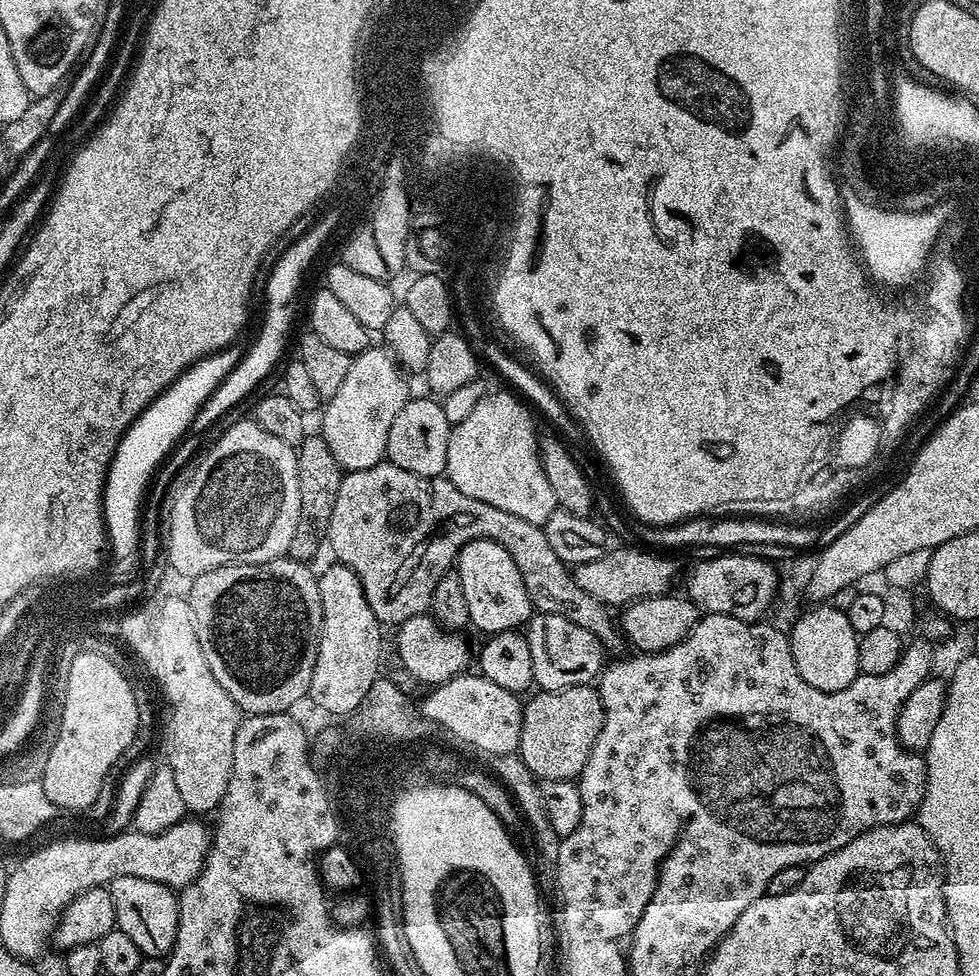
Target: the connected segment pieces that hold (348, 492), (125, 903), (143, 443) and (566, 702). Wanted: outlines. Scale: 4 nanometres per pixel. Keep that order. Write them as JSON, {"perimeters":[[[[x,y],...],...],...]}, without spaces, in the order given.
{"perimeters":[[[[390,462],[341,475],[326,544],[329,549],[332,547],[336,555],[333,557],[339,563],[356,571],[366,602],[370,602],[370,610],[374,610],[381,625],[399,626],[410,618],[425,615],[438,578],[450,571],[467,540],[492,540],[507,550],[537,611],[570,618],[594,634],[607,651],[624,646],[609,607],[578,586],[569,567],[546,542],[541,525],[462,494],[444,476],[410,474],[410,470]]],[[[120,875],[108,885],[114,902],[116,925],[133,939],[145,956],[163,959],[171,952],[178,938],[180,902],[177,893],[163,883],[134,875]]],[[[229,346],[192,365],[149,408],[132,423],[112,459],[108,483],[104,485],[104,527],[110,552],[120,560],[137,555],[140,542],[140,510],[146,489],[162,461],[187,428],[193,427],[198,410],[212,397],[214,390],[236,368],[238,352]]],[[[579,684],[578,686],[566,686],[562,690],[550,690],[549,692],[540,690],[535,693],[537,696],[532,701],[524,704],[522,714],[522,734],[520,735],[520,747],[518,749],[519,758],[532,771],[537,781],[542,780],[576,780],[581,770],[586,766],[586,758],[590,758],[590,750],[594,750],[594,742],[598,742],[598,734],[602,730],[604,721],[604,707],[599,691],[592,684]]]]}

